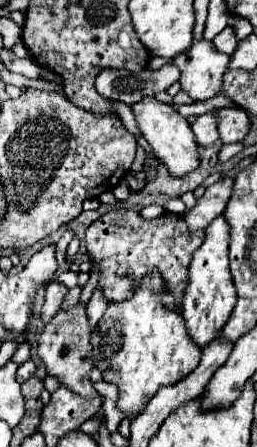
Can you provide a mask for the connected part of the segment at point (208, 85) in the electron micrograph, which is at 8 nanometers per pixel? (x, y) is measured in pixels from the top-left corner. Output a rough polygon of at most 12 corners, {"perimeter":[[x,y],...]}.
{"perimeter":[[195,40],[173,58],[195,102],[221,92],[229,56]]}

